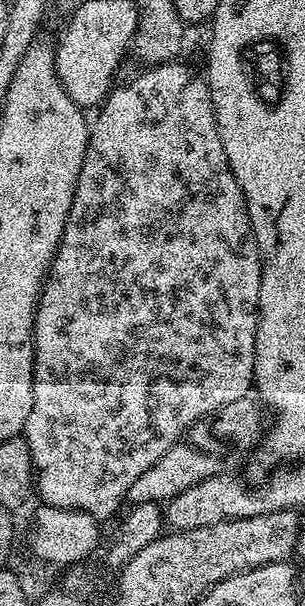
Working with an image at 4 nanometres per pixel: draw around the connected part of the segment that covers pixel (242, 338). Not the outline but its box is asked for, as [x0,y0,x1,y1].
[23,61,261,521]

